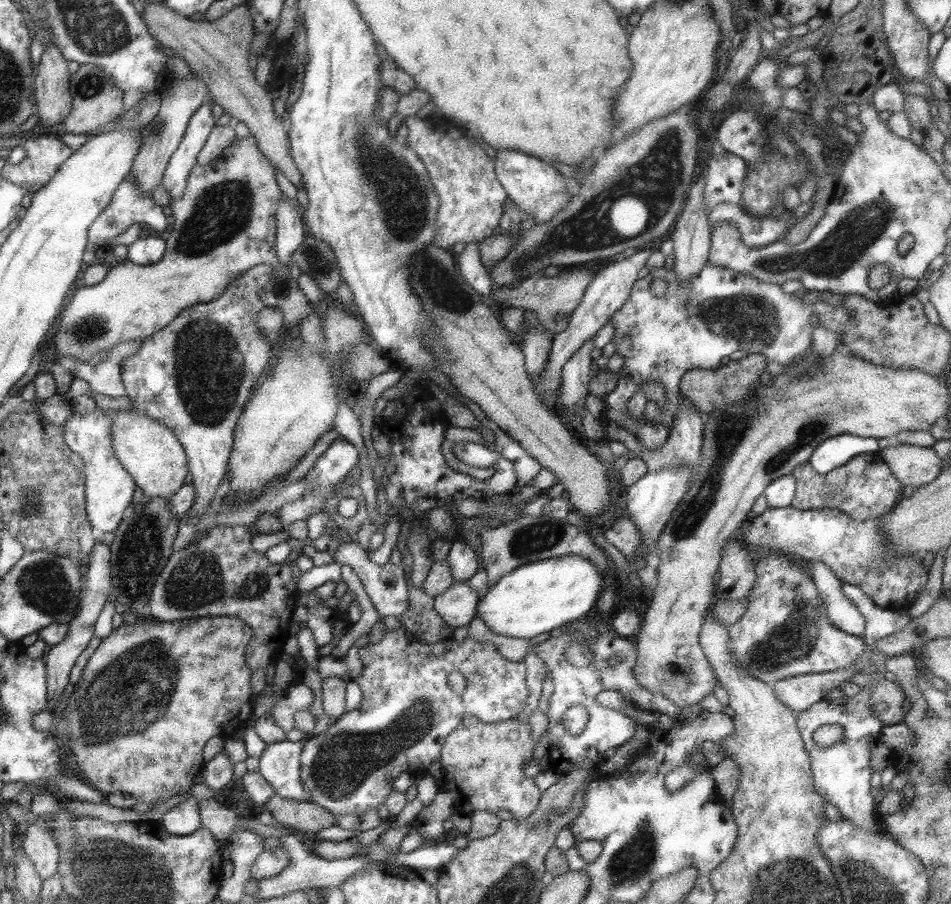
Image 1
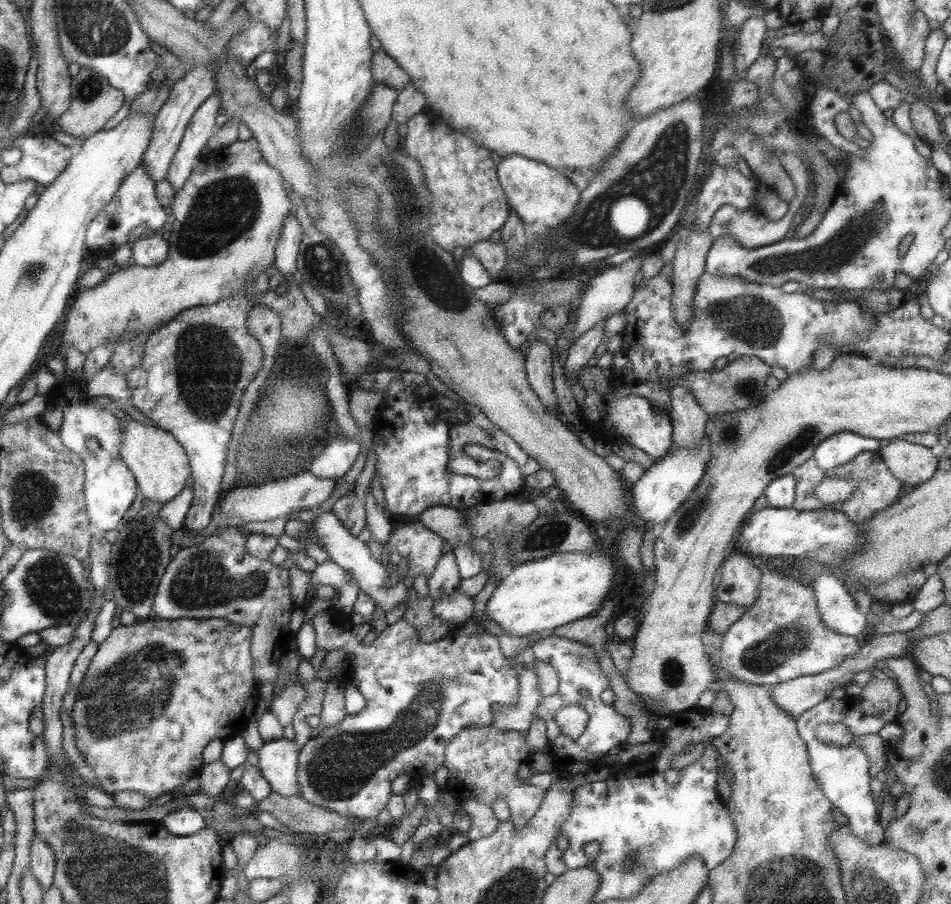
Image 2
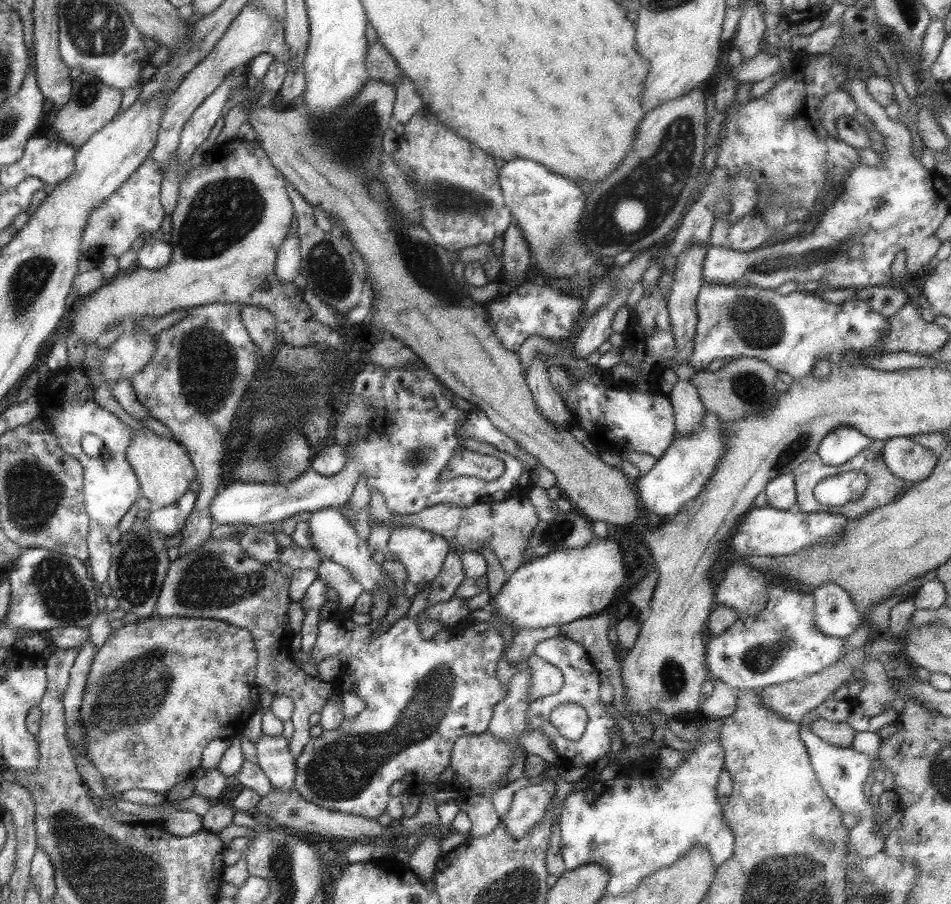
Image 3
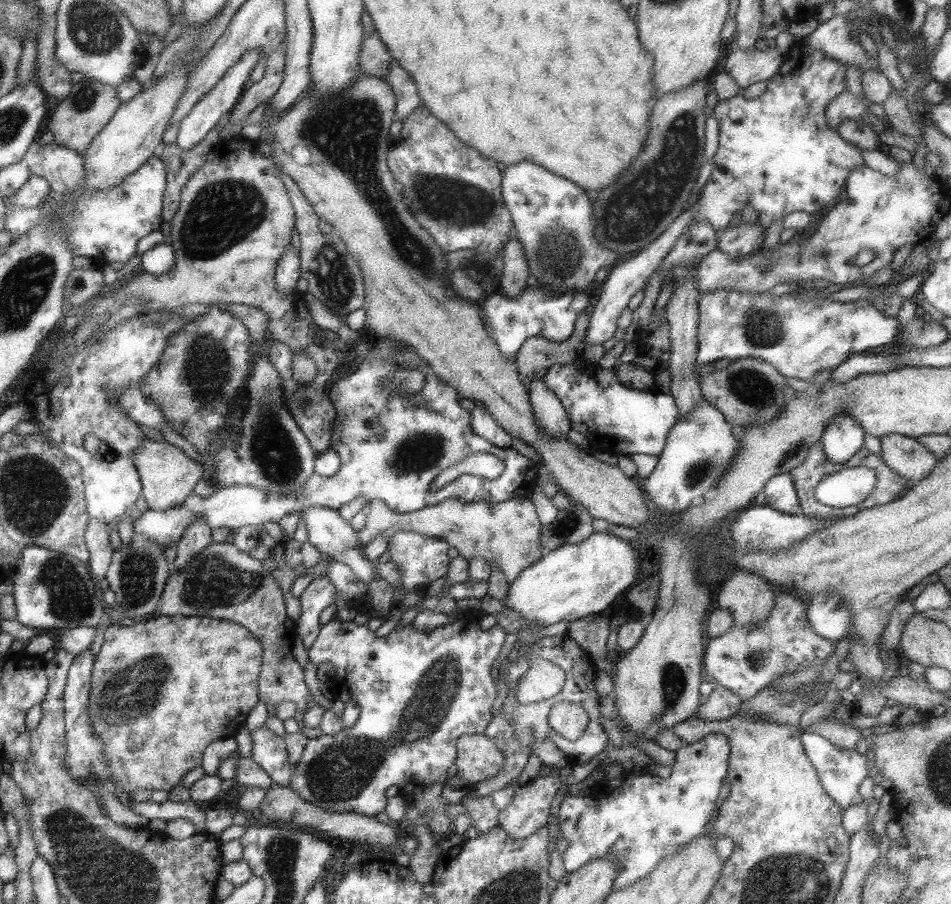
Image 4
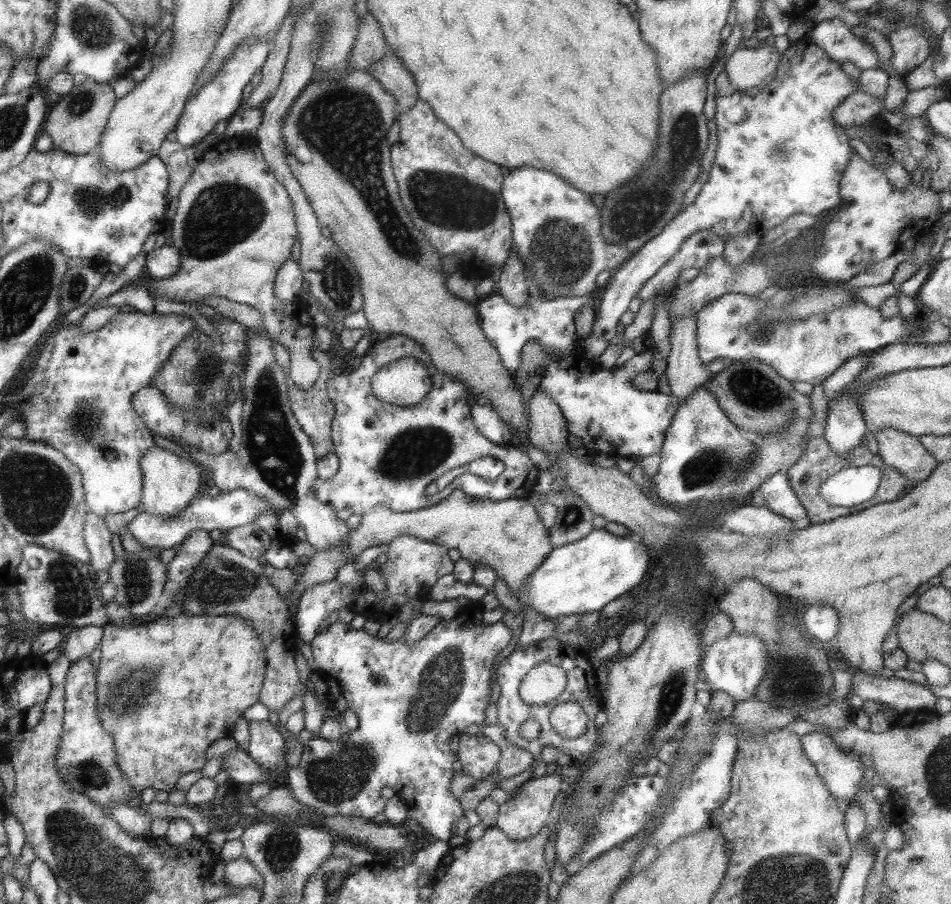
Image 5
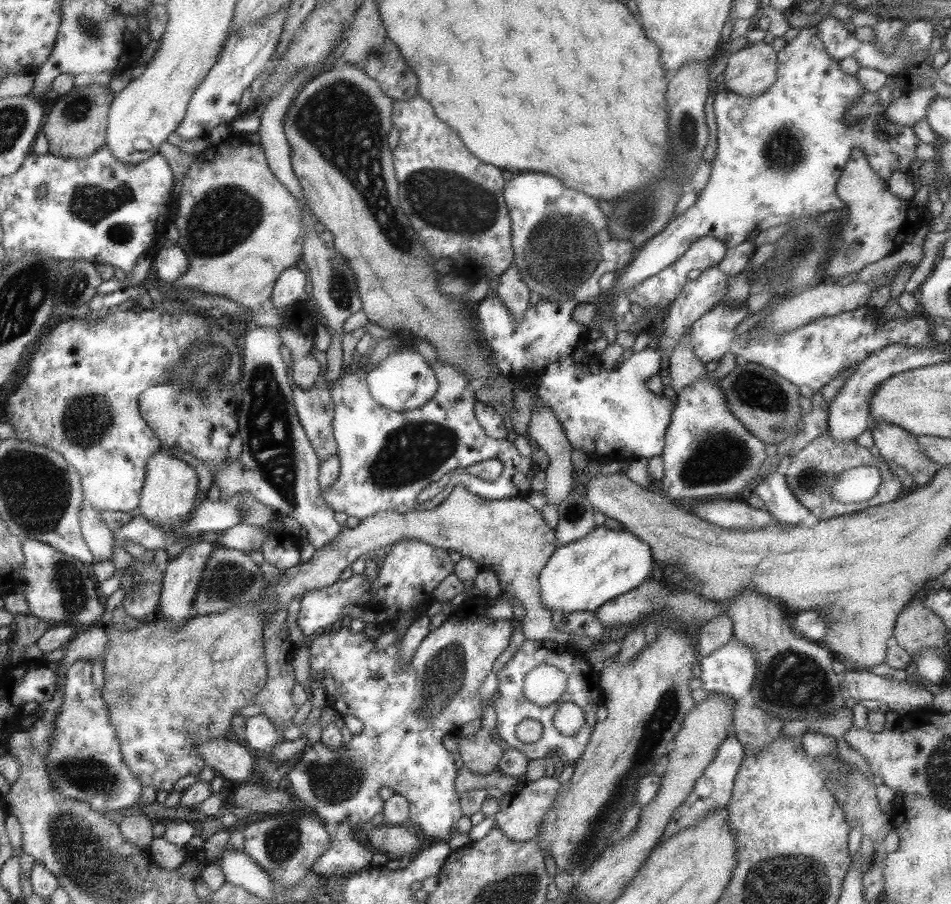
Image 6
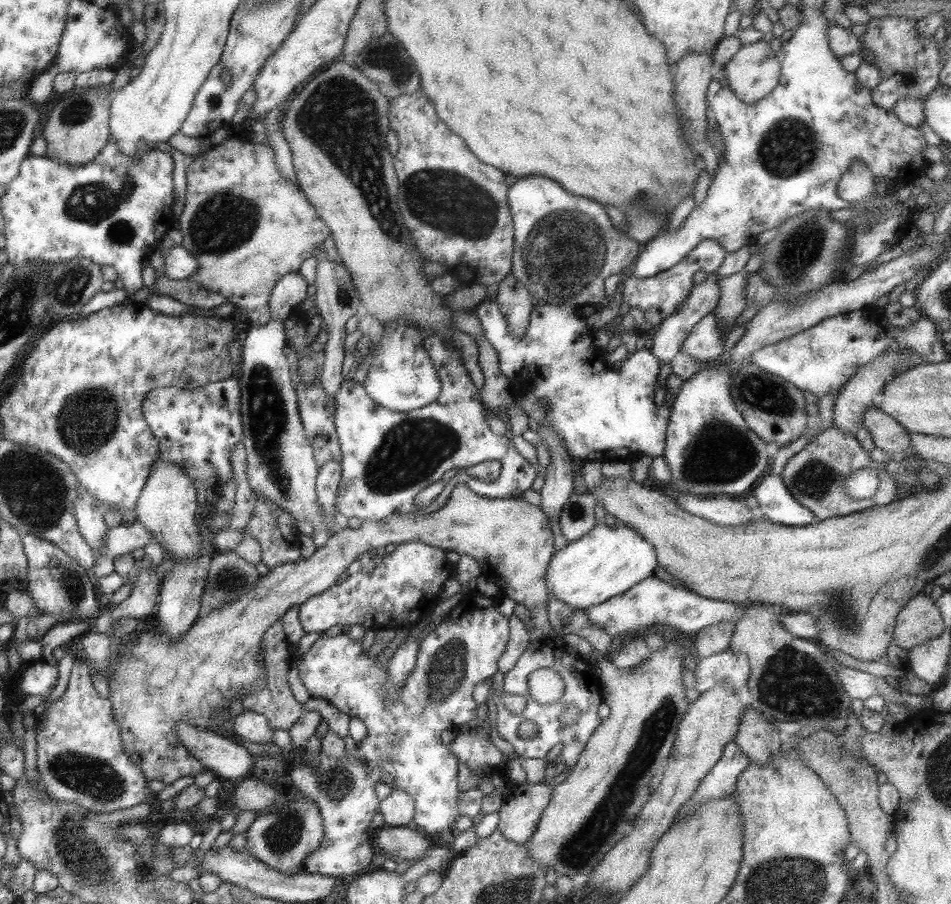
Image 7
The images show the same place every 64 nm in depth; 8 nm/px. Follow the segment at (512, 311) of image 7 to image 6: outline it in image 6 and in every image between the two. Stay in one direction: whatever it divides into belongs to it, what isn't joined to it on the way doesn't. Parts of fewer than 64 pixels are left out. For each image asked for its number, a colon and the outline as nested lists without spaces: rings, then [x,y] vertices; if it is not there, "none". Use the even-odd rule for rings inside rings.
6: [[[511,264],[511,268],[507,268],[507,272],[499,276],[497,286],[499,288],[495,288],[495,294],[503,302],[503,306],[509,310],[509,314],[515,320],[525,318],[525,312],[529,308],[527,300],[529,300],[531,290],[527,288],[525,282],[521,282],[521,276],[515,264]]]

